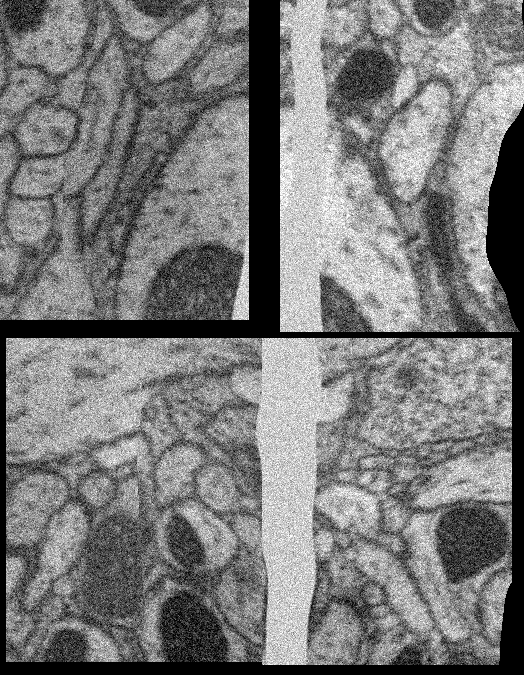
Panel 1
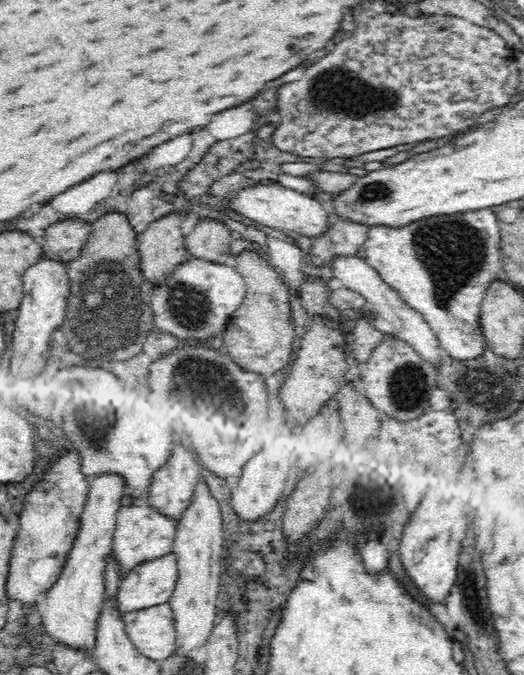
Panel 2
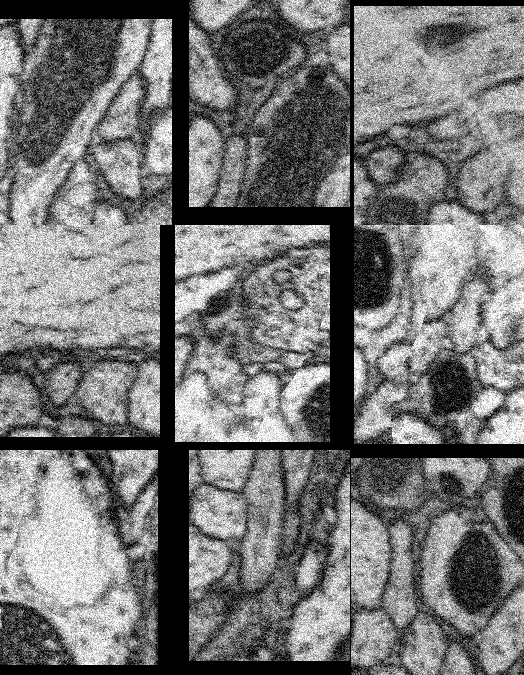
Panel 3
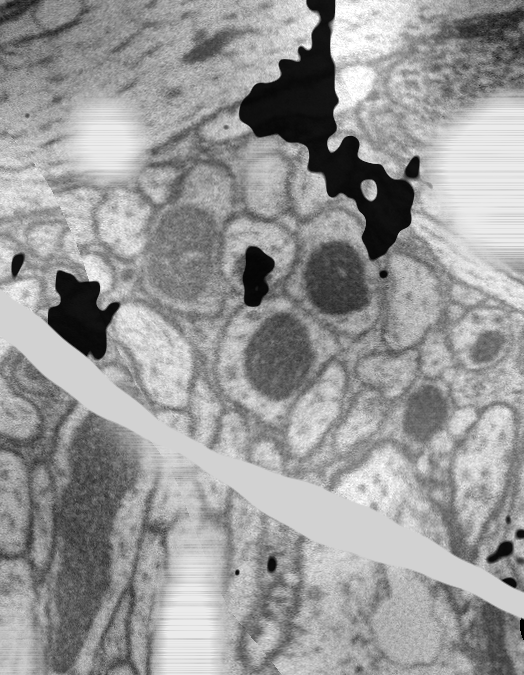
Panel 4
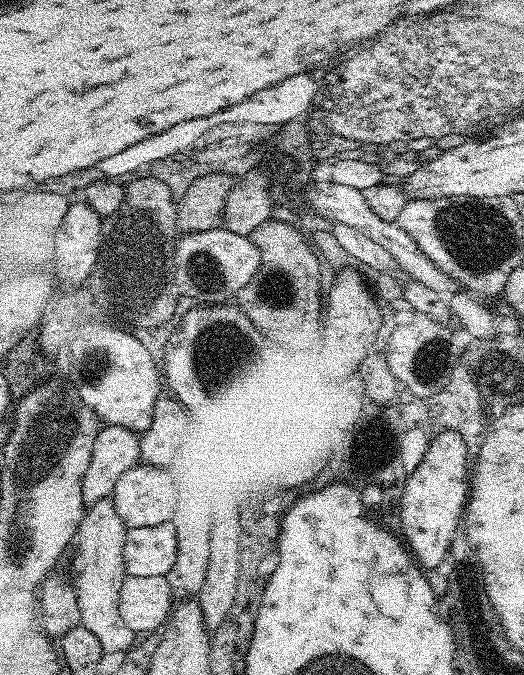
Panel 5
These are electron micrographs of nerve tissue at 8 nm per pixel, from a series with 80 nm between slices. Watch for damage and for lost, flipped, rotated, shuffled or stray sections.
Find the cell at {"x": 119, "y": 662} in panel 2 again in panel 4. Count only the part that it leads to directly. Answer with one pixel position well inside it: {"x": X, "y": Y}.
{"x": 147, "y": 582}

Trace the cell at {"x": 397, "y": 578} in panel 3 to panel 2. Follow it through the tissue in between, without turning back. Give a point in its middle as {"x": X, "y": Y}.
{"x": 172, "y": 489}

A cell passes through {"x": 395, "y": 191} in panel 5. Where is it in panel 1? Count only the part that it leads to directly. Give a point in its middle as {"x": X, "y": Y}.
{"x": 394, "y": 519}

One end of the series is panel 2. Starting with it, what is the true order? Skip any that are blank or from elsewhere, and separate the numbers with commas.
2, 1, 5, 4, 3

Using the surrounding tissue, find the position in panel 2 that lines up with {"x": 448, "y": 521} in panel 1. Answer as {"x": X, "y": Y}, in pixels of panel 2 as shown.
{"x": 429, "y": 235}

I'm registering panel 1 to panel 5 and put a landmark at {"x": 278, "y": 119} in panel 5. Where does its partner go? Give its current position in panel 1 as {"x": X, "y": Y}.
{"x": 335, "y": 429}

